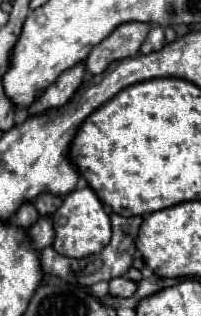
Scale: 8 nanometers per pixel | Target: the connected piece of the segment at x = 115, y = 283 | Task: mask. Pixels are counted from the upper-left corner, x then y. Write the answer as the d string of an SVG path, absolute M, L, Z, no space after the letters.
M118 277L118 279L110 281L110 295L130 297L130 295L134 295L134 291L136 291L136 283L130 281L128 277Z

